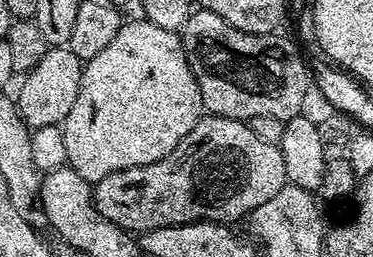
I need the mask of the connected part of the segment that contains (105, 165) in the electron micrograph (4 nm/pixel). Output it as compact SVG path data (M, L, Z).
M139 18L139 20L129 19L120 27L118 34L114 34L114 39L99 54L94 54L94 58L90 58L83 65L80 74L80 85L78 86L78 98L74 98L74 106L70 106L70 114L66 114L62 125L64 137L66 138L67 167L73 168L83 180L94 186L99 180L106 178L106 174L114 174L118 170L158 162L162 158L166 158L166 154L170 154L170 150L174 150L174 146L178 146L178 142L182 138L186 138L186 134L190 134L190 130L194 130L196 123L202 119L203 112L202 94L198 90L198 82L188 65L188 59L184 53L184 47L179 35L175 31L154 25L145 18Z

